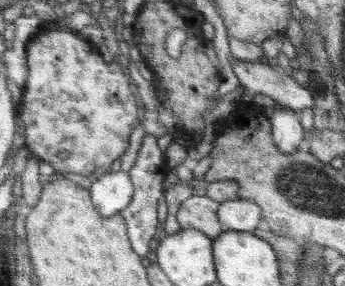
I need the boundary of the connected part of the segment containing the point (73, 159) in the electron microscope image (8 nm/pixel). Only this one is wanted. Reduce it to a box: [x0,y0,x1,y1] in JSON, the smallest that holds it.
[17,23,139,177]

